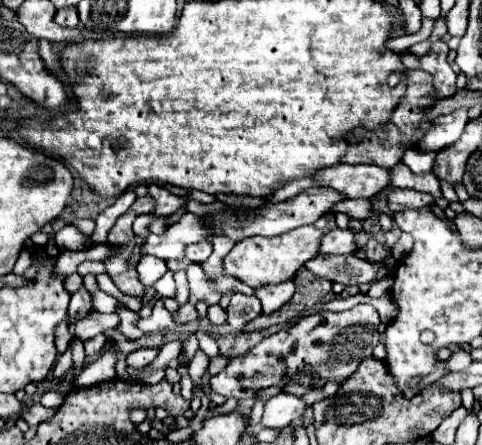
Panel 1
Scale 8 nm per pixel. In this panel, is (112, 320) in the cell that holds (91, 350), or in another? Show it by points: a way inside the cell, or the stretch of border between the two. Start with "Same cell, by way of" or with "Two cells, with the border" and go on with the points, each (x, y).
Two cells, with the border (84, 341), (93, 338), (94, 336), (97, 336), (98, 334), (100, 334), (100, 332), (106, 332)

